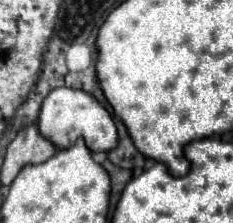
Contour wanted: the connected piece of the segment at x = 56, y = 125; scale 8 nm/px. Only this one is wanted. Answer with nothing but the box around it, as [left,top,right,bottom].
[37,87,117,151]

